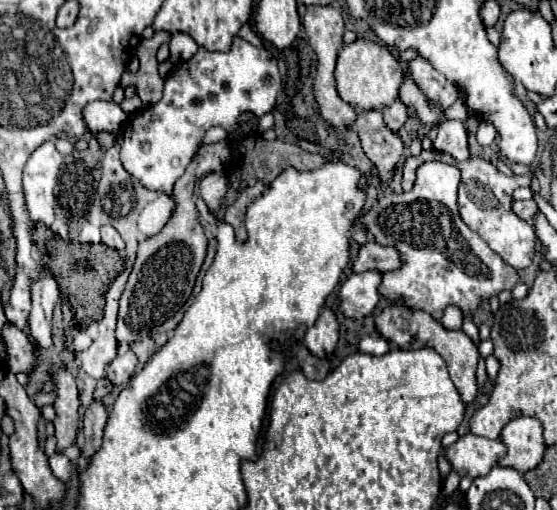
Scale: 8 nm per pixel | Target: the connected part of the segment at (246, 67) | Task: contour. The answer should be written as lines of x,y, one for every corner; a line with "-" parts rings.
242,38
234,40
234,48
230,52
208,52
200,48
166,80
162,96
166,98
168,92
168,98
178,102
178,106
184,106
180,104
182,98
192,96
194,100
190,100
186,108
174,108
170,100
160,100
158,104
148,106
144,116
132,116
126,124
126,138
122,138
120,160
124,168
146,188
172,192
174,182
184,174
208,128
222,126
230,132
242,112
254,112
256,116
270,112
276,104
280,86
282,78
278,62
266,48
256,48

